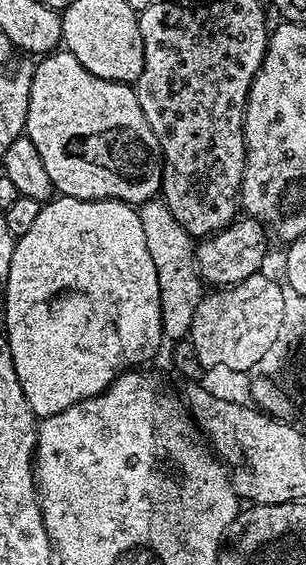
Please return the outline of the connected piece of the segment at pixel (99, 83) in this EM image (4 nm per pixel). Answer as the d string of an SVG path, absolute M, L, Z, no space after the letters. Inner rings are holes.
M65 48L45 55L34 67L24 134L36 146L36 152L59 195L85 202L111 198L135 208L159 197L162 149L156 140L156 132L152 132L152 128L148 128L148 120L144 120L137 89L124 82L92 76L92 72L88 72L88 68L84 68L84 64L80 64L80 60Z

